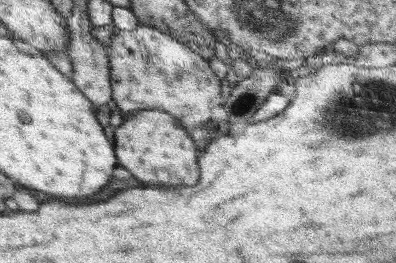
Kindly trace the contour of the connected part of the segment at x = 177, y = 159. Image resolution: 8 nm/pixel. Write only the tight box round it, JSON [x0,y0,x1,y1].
[115,110,199,186]

